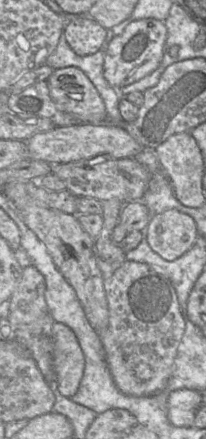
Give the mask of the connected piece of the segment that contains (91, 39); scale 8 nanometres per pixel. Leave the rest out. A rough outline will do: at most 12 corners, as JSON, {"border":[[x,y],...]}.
{"border":[[90,16],[67,21],[64,36],[77,55],[102,50],[108,31]]}

